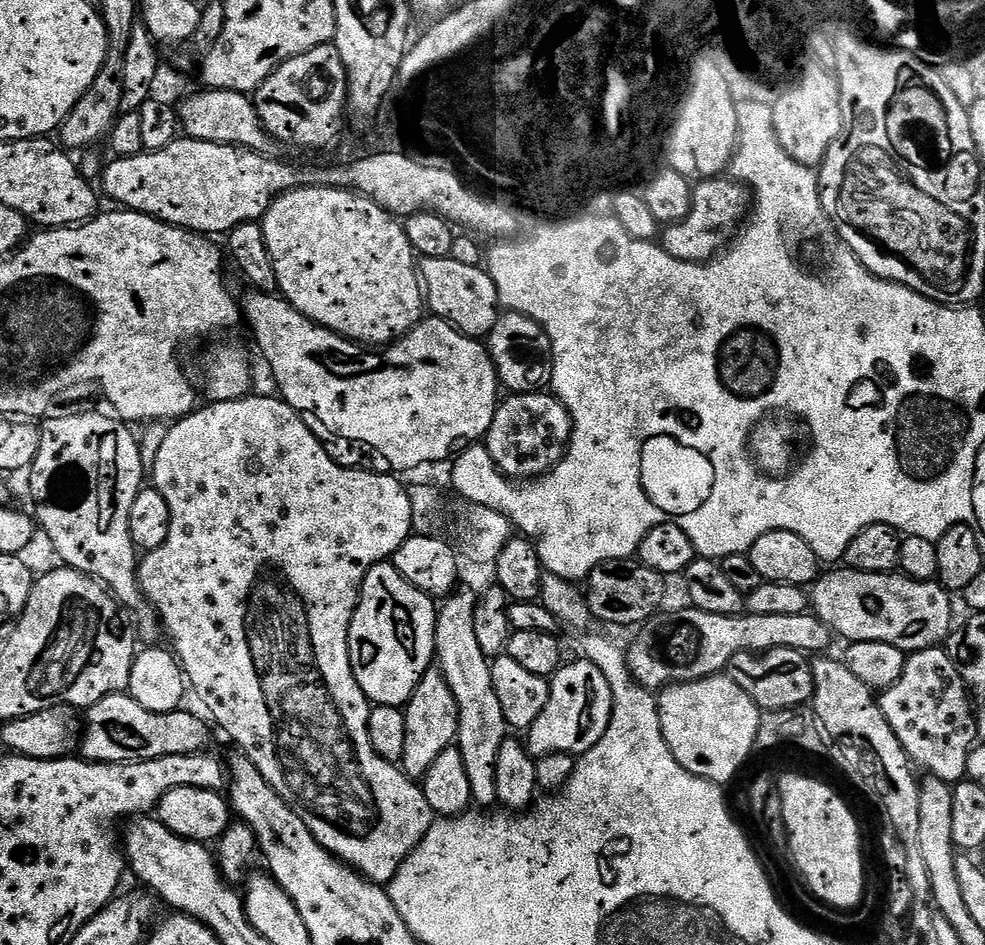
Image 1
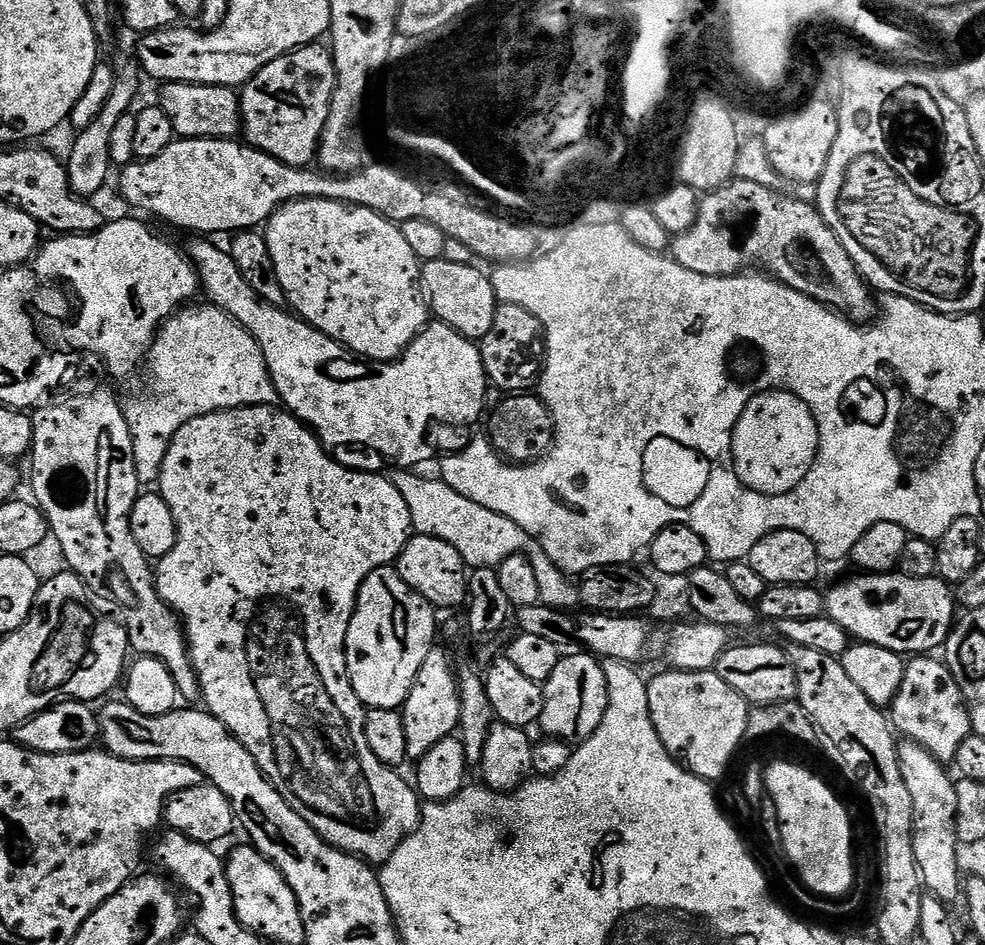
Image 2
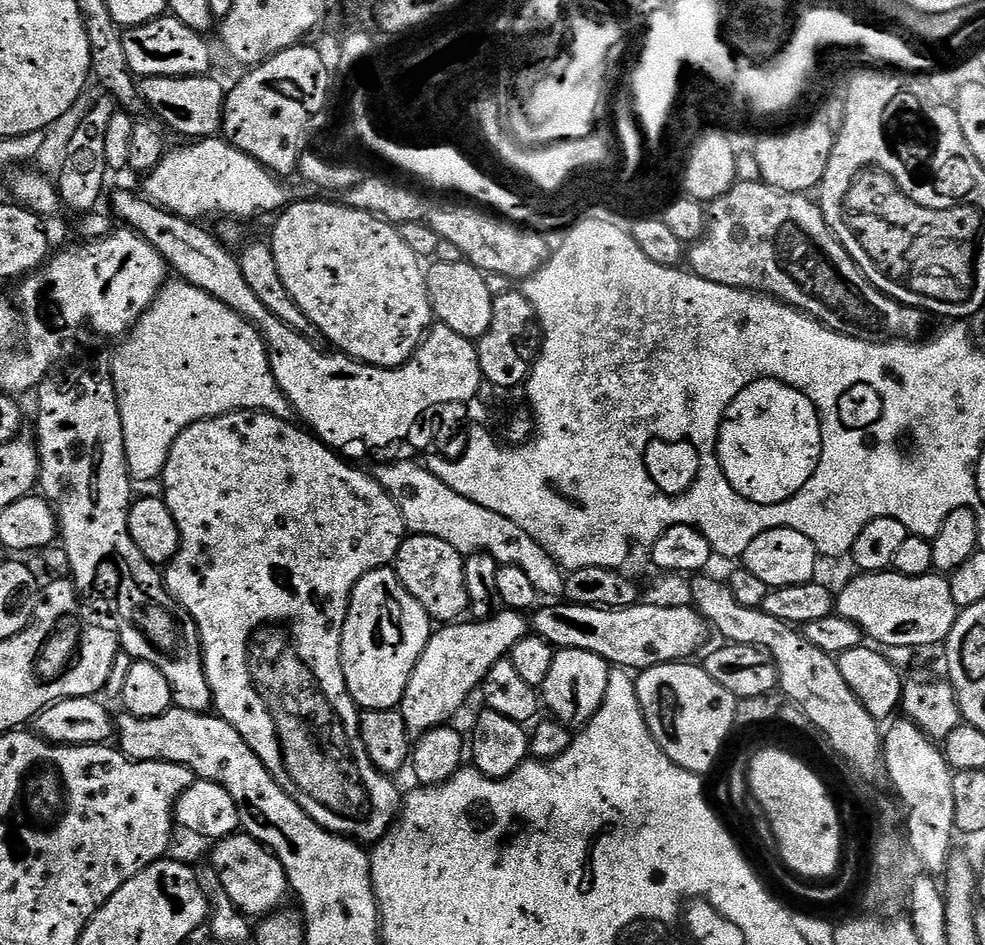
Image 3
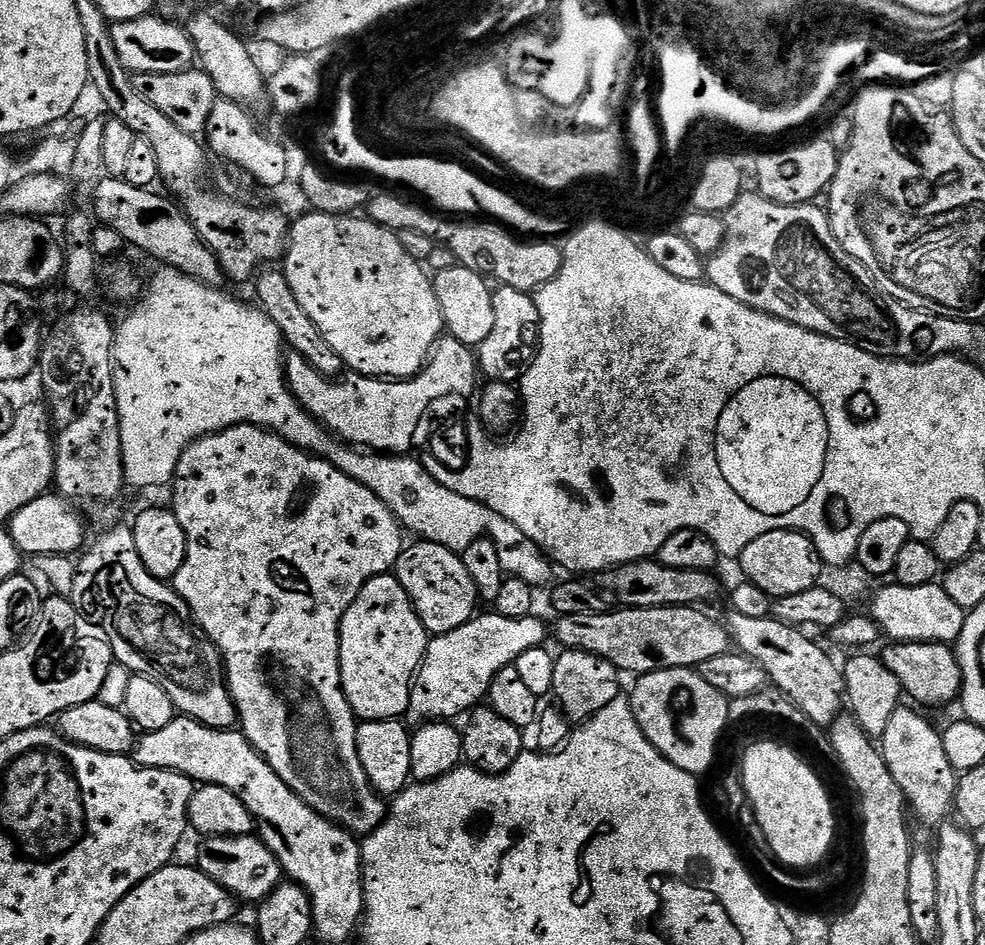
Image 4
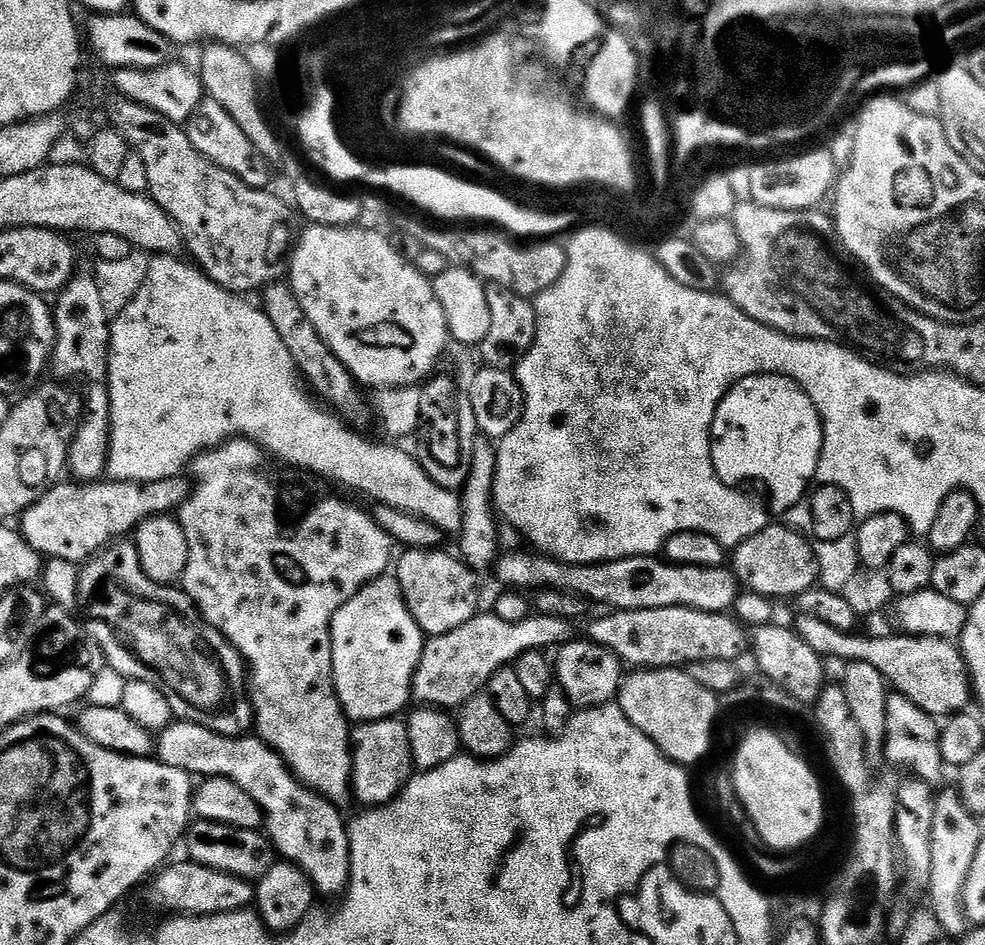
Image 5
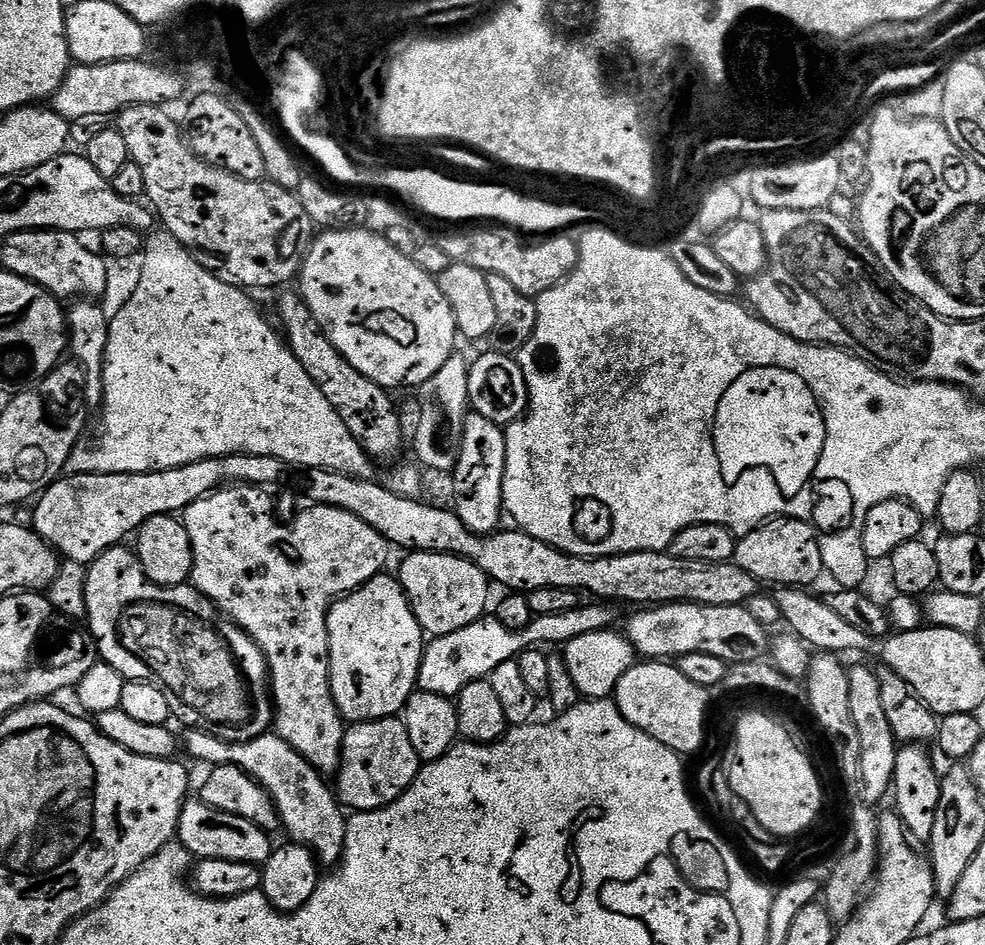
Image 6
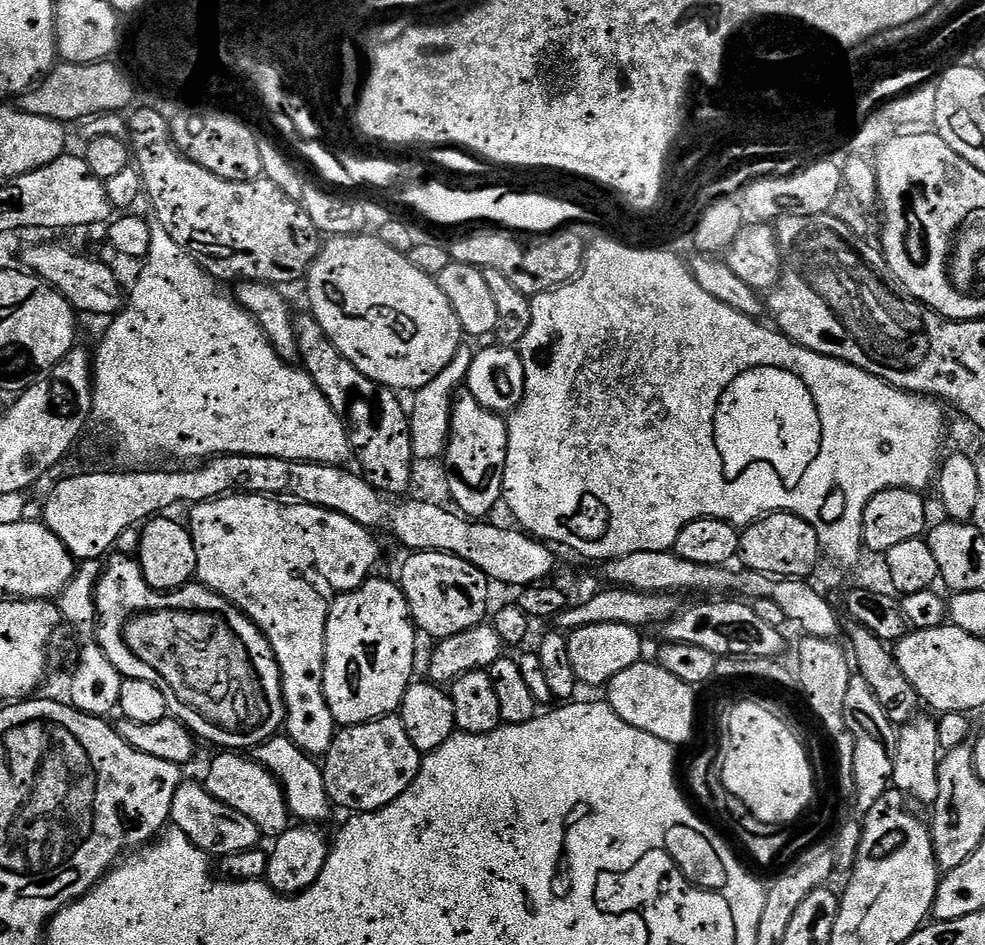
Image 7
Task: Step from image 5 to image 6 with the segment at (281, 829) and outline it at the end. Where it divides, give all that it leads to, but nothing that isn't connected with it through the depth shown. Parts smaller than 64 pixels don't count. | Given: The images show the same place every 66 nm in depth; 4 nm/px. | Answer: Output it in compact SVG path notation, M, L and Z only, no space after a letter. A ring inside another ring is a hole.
M195 730L183 737L182 744L188 747L188 752L196 760L201 760L207 766L217 764L233 764L242 769L247 776L253 776L274 802L283 831L288 831L287 839L294 844L304 844L315 854L321 865L335 866L340 862L346 842L345 809L342 807L335 791L330 787L323 775L317 772L290 742L286 742L275 731L269 730L263 736L229 744L227 740L219 740L208 732Z

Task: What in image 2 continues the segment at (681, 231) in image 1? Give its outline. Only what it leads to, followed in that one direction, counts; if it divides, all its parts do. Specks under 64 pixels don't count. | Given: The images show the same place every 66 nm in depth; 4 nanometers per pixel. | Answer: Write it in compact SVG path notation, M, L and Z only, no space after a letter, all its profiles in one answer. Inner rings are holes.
M733 178L722 187L703 193L699 197L700 205L694 226L671 237L671 259L676 260L678 266L686 266L686 270L694 270L694 274L707 276L738 276L742 270L759 266L786 286L814 298L819 304L825 304L827 308L839 312L852 323L867 325L877 315L877 297L861 276L840 239L834 234L834 230L830 230L830 226L822 218L820 209L809 201L807 204L806 201L795 200L792 196L779 196L776 190L775 187L753 180Z

